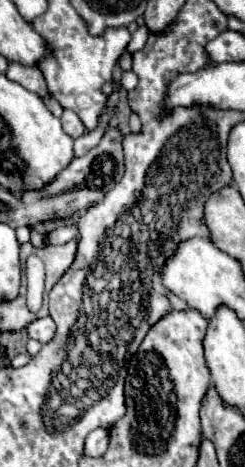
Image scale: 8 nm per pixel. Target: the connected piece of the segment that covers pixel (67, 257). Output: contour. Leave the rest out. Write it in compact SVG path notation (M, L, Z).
M71 239L65 245L45 245L41 249L33 247L31 243L23 243L21 245L21 265L25 267L25 259L29 255L39 255L45 263L45 269L47 269L45 291L49 293L53 289L53 285L65 275L65 271L75 261L75 253L77 253L77 239Z

